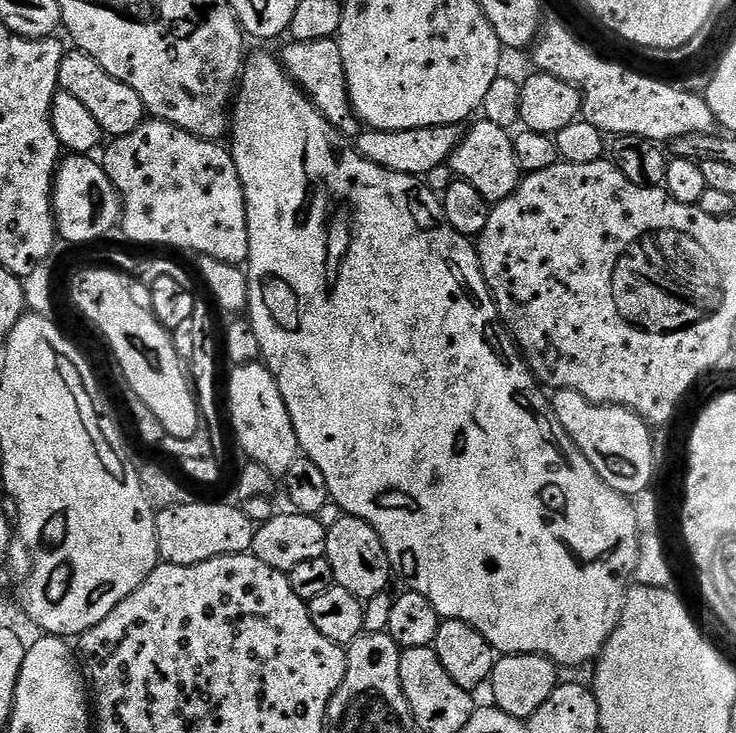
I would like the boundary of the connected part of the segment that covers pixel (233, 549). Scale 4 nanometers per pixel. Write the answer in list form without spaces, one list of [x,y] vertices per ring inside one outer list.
[[[232,504],[170,506],[156,512],[156,537],[160,559],[165,564],[194,566],[219,556],[242,556],[251,553],[257,525],[246,518],[243,507]]]

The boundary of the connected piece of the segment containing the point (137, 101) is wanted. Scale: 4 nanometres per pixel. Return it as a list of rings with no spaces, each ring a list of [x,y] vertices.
[[[79,50],[65,51],[58,78],[59,91],[69,92],[74,94],[74,98],[79,98],[90,109],[90,114],[94,114],[98,126],[102,126],[105,137],[115,138],[130,134],[138,130],[138,126],[146,119],[146,109],[142,98],[138,98],[138,93],[130,90],[126,82],[118,82],[118,78],[106,74],[106,70],[102,70],[102,66],[98,66],[98,62],[90,58],[90,54]]]

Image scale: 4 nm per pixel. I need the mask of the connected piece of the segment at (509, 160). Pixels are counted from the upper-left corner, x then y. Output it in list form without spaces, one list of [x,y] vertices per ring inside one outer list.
[[[483,118],[477,119],[472,126],[469,132],[467,129],[461,135],[460,145],[452,155],[450,167],[453,177],[474,186],[474,190],[478,190],[478,194],[482,194],[482,198],[489,202],[510,198],[522,179],[518,158],[514,158],[513,133]]]

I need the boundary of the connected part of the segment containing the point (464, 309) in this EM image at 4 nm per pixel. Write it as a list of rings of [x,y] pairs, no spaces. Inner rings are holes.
[[[264,52],[258,53],[257,56],[249,55],[247,57],[244,70],[240,74],[238,91],[234,96],[234,107],[230,112],[231,140],[230,151],[234,158],[234,166],[238,170],[238,178],[242,182],[244,201],[246,202],[246,226],[248,227],[248,258],[246,261],[248,306],[246,316],[258,338],[262,363],[272,371],[272,375],[278,382],[282,402],[286,402],[290,422],[294,422],[294,434],[298,434],[301,453],[307,459],[312,460],[314,466],[318,466],[318,470],[322,470],[322,474],[326,474],[326,486],[330,486],[330,500],[336,503],[344,514],[365,520],[376,531],[382,546],[386,550],[388,561],[392,563],[399,579],[401,576],[408,583],[405,585],[411,591],[422,594],[422,598],[431,602],[434,610],[444,620],[461,620],[470,626],[474,626],[474,630],[478,630],[478,634],[482,634],[482,638],[486,638],[486,642],[490,642],[490,646],[497,654],[505,656],[538,654],[545,656],[547,660],[553,660],[558,666],[564,667],[565,664],[568,668],[580,668],[583,664],[588,663],[591,665],[604,651],[610,634],[614,634],[614,630],[618,626],[620,612],[624,608],[624,598],[628,594],[630,581],[633,579],[638,566],[638,558],[640,557],[638,508],[637,505],[632,505],[635,503],[629,497],[623,496],[618,490],[614,490],[610,486],[606,486],[606,482],[602,482],[598,470],[594,470],[594,466],[590,466],[590,462],[586,462],[586,454],[582,454],[582,450],[578,450],[578,446],[574,446],[574,442],[568,437],[566,430],[562,430],[558,418],[552,413],[552,405],[545,389],[533,376],[531,368],[524,363],[520,349],[516,347],[511,335],[498,319],[496,303],[492,301],[492,295],[486,286],[484,275],[480,269],[480,255],[476,253],[476,244],[469,237],[458,234],[458,230],[454,230],[450,226],[450,222],[444,217],[441,197],[429,190],[423,179],[407,176],[401,172],[391,172],[366,158],[362,158],[362,154],[356,152],[353,141],[349,137],[343,136],[334,126],[330,126],[328,119],[312,105],[312,99],[292,81],[291,76],[284,69],[283,63],[277,57],[275,60],[274,57],[267,56]]]

